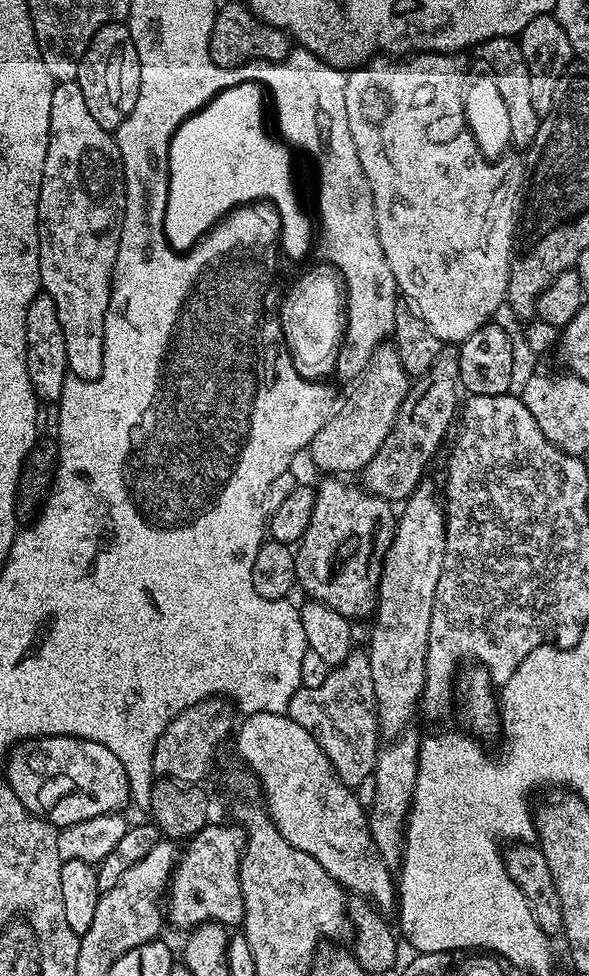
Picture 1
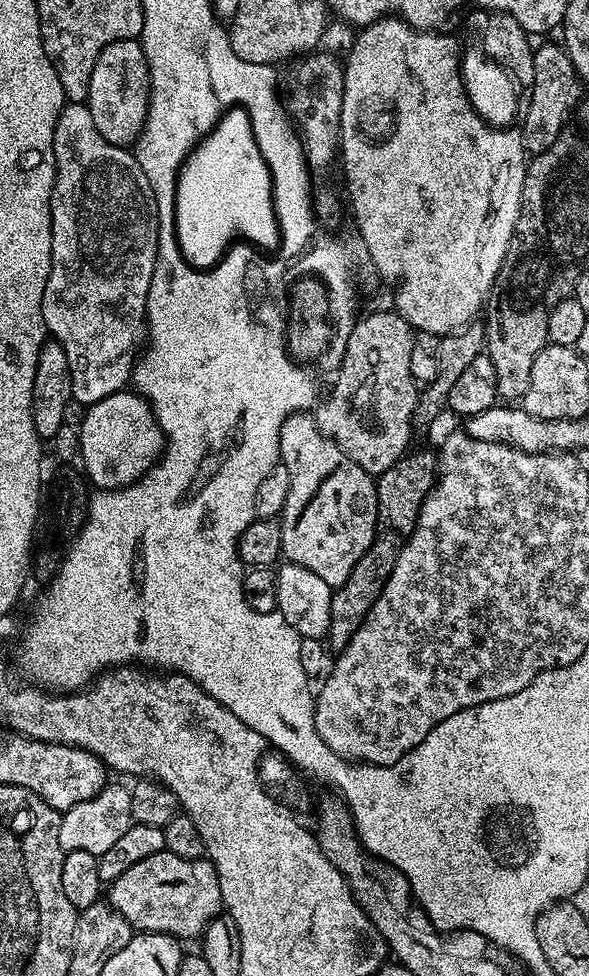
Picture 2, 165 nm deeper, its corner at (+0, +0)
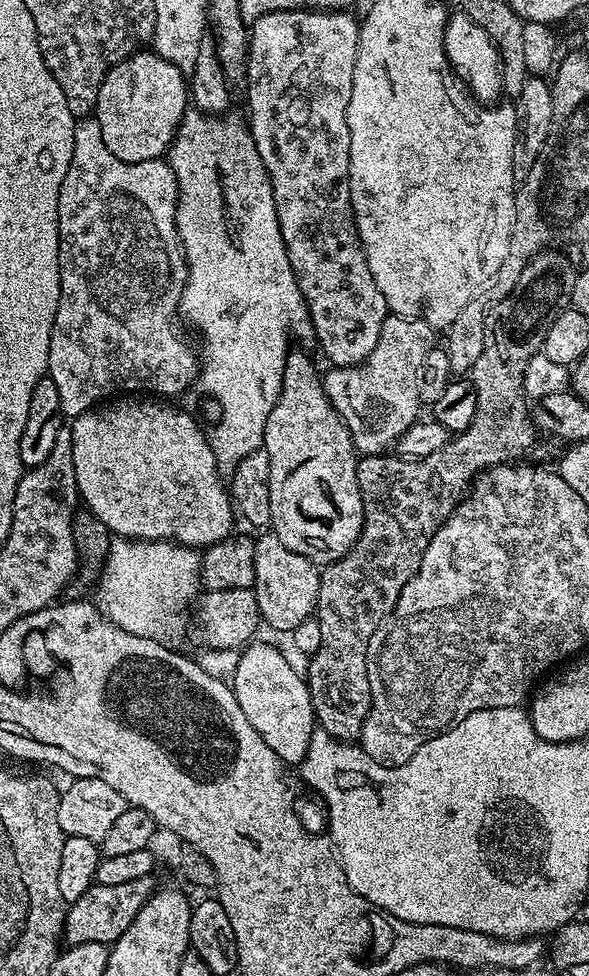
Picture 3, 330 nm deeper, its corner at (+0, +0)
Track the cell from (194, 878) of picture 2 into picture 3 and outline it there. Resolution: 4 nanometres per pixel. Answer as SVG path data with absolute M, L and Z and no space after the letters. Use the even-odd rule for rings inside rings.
M152 876L137 878L134 882L121 882L118 886L104 886L94 883L82 898L73 904L67 905L64 914L64 931L62 940L65 945L71 946L82 942L98 942L99 944L113 945L116 939L134 922L138 910L152 896L154 891Z

